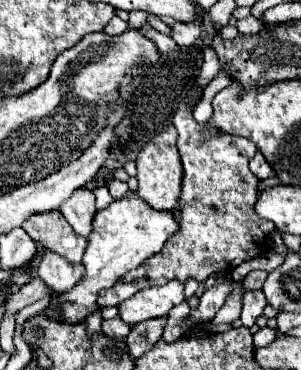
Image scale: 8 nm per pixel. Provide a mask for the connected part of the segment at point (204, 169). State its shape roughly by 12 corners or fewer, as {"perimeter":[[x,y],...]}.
{"perimeter":[[212,44],[174,114],[180,225],[144,266],[98,294],[118,306],[168,280],[234,270],[266,250],[246,138],[192,118],[220,70]]}

